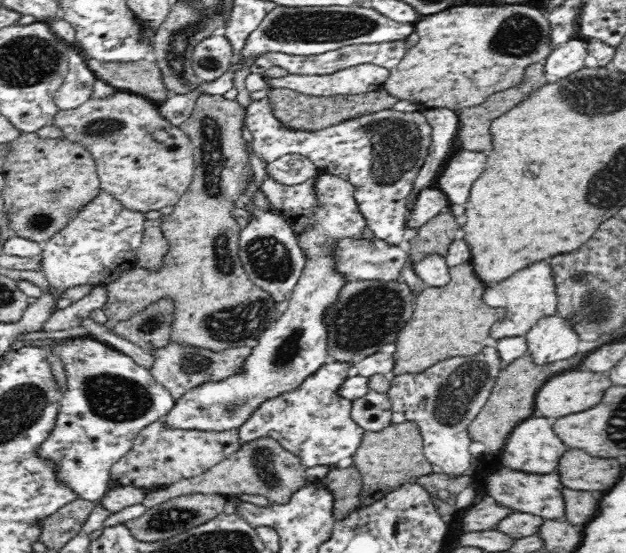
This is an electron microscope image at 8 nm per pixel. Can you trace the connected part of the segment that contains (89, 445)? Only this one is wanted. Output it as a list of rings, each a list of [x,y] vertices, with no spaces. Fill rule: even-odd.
[[[93,337],[67,339],[67,342],[50,349],[61,358],[65,366],[67,390],[61,399],[55,428],[41,448],[38,448],[38,455],[39,458],[55,462],[58,481],[71,487],[77,497],[97,502],[108,490],[111,466],[131,451],[136,436],[145,427],[159,422],[172,411],[175,401],[167,388],[157,382],[147,368]]]

